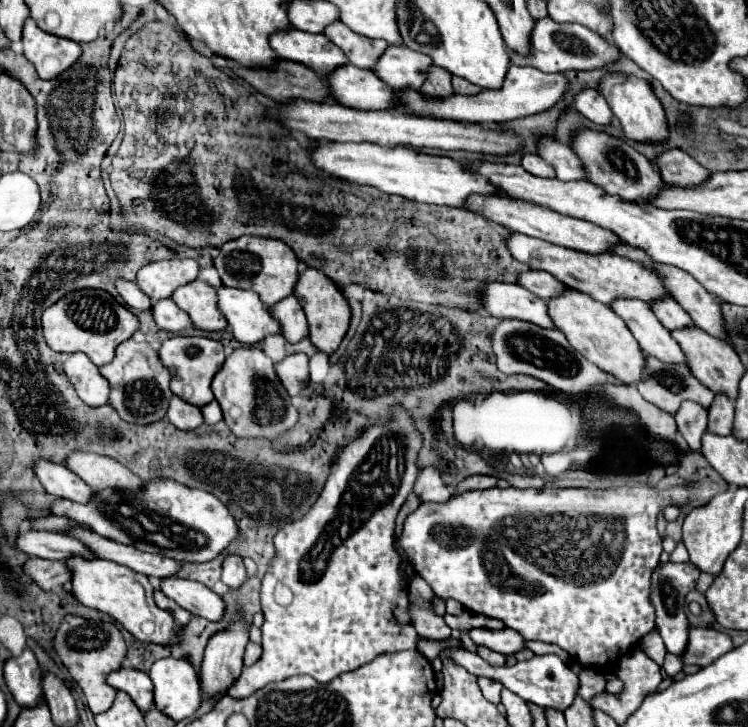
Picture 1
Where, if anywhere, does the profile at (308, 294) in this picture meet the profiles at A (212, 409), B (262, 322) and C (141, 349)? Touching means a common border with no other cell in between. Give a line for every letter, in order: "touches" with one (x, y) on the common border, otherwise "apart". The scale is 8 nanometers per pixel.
A: apart
B: apart
C: apart

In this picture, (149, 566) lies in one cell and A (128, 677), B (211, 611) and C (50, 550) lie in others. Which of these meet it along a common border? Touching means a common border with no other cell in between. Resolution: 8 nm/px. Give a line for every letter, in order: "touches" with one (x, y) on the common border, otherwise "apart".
A: apart
B: touches (169, 577)
C: touches (82, 543)

